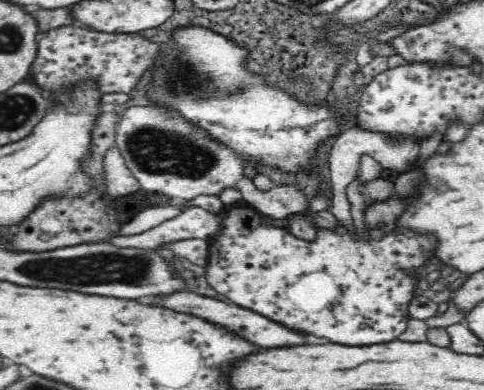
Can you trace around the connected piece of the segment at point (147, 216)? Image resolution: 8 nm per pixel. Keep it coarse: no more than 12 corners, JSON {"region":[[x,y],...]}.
{"region":[[147,207],[117,231],[141,235],[181,215],[179,207]]}

